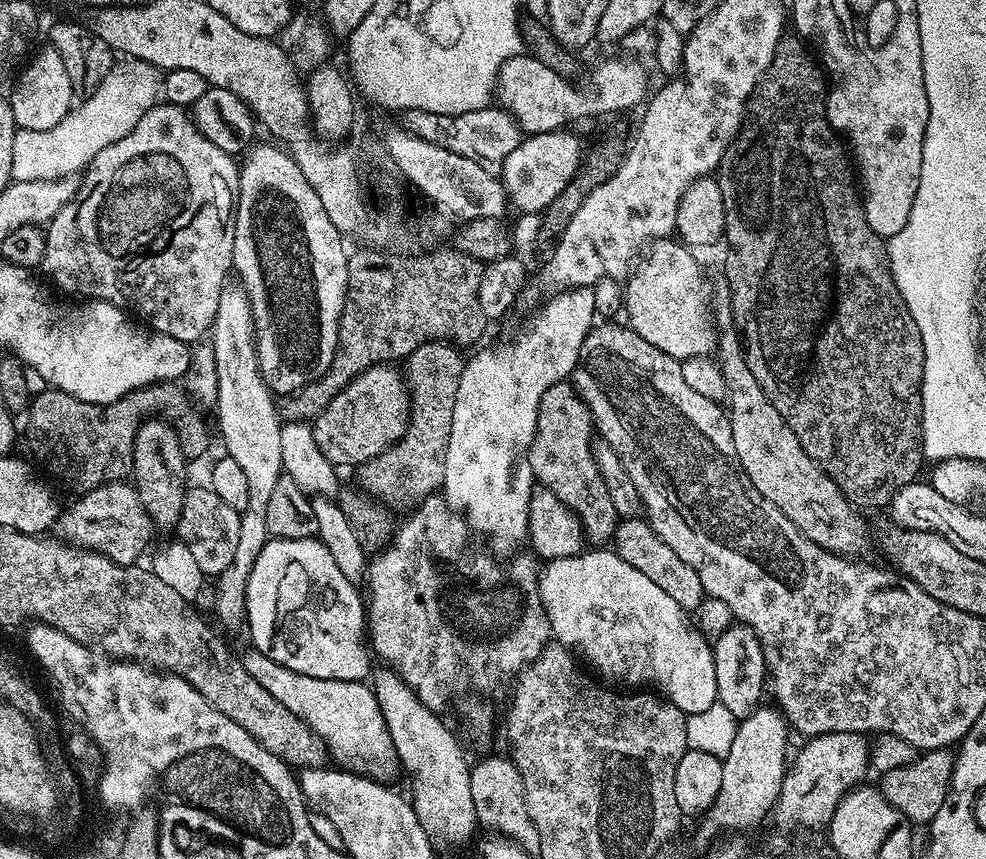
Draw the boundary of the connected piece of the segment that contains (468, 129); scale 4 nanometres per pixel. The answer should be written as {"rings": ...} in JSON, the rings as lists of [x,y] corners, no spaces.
{"rings":[[[489,106],[482,110],[470,110],[466,114],[444,115],[430,111],[410,111],[405,113],[404,124],[418,138],[443,149],[453,150],[462,157],[474,158],[486,171],[495,173],[504,167],[506,158],[522,139],[519,124],[509,112],[499,106]]]}

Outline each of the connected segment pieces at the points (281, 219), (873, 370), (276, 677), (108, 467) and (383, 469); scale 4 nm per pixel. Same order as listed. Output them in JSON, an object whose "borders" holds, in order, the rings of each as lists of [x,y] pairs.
{"borders":[[[[272,142],[267,143],[260,145],[257,143],[255,146],[249,147],[243,157],[245,160],[242,160],[240,164],[240,181],[238,182],[238,194],[236,195],[236,233],[234,234],[232,267],[235,275],[240,275],[238,277],[239,283],[250,298],[254,330],[256,331],[256,357],[258,358],[262,378],[272,393],[291,394],[297,392],[302,386],[322,378],[322,374],[326,374],[326,370],[334,358],[340,319],[344,309],[344,299],[348,293],[348,257],[350,252],[349,249],[344,249],[344,244],[346,245],[345,237],[341,236],[339,230],[334,226],[334,222],[330,222],[318,194],[314,194],[314,186],[310,186],[310,182],[306,182],[306,174],[302,174],[302,170],[298,170],[298,162],[294,162],[294,158],[288,155],[283,147]]],[[[795,34],[781,36],[770,66],[756,83],[756,89],[748,100],[740,133],[724,151],[720,167],[714,173],[718,188],[721,190],[722,202],[725,203],[725,228],[722,240],[724,244],[728,243],[728,253],[724,256],[722,279],[728,283],[728,288],[732,291],[732,319],[736,331],[742,337],[744,357],[750,366],[750,374],[754,374],[766,398],[770,398],[774,410],[782,414],[786,426],[794,430],[802,450],[806,450],[806,454],[814,458],[817,466],[834,481],[838,490],[842,490],[842,494],[853,506],[865,510],[864,508],[880,508],[883,504],[884,507],[891,505],[892,495],[913,483],[919,477],[916,475],[920,472],[920,464],[925,463],[920,401],[920,384],[924,381],[924,347],[922,334],[909,315],[904,300],[896,291],[885,241],[878,234],[874,234],[874,230],[870,230],[864,217],[864,209],[858,199],[858,188],[854,183],[854,168],[841,137],[826,118],[825,99],[826,76],[821,65],[814,59],[809,45]]],[[[255,650],[241,655],[239,662],[246,674],[254,678],[254,682],[270,690],[270,694],[274,694],[274,698],[278,698],[278,702],[290,710],[290,714],[302,718],[302,722],[306,722],[306,726],[318,734],[321,742],[328,747],[329,757],[341,769],[381,782],[391,781],[391,776],[401,771],[402,765],[396,757],[394,742],[390,738],[390,730],[386,730],[376,695],[364,680],[310,678]]],[[[176,382],[163,384],[147,384],[144,388],[134,390],[122,398],[118,398],[112,404],[95,404],[94,402],[82,402],[65,392],[59,392],[57,388],[48,387],[44,392],[37,392],[31,397],[31,404],[26,411],[28,418],[28,444],[32,452],[53,472],[61,476],[68,484],[77,488],[77,493],[83,494],[94,490],[103,484],[112,484],[115,480],[124,480],[132,470],[132,447],[134,438],[140,425],[149,418],[159,418],[175,428],[176,437],[180,443],[180,449],[185,461],[192,462],[199,456],[208,452],[208,447],[214,440],[214,432],[208,429],[204,416],[200,412],[195,400],[191,399],[183,387]]],[[[435,340],[418,346],[406,357],[406,383],[412,398],[412,413],[406,434],[392,448],[359,465],[359,487],[393,509],[415,505],[439,493],[446,474],[446,446],[450,446],[450,422],[454,418],[454,398],[466,363],[455,343]]]]}

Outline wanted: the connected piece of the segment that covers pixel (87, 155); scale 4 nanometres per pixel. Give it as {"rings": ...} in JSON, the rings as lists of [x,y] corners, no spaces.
{"rings":[[[129,59],[124,63],[128,64],[113,66],[95,91],[79,101],[80,108],[79,104],[73,107],[53,129],[45,132],[17,131],[12,159],[13,181],[57,180],[83,173],[98,150],[106,150],[106,146],[118,142],[118,138],[126,138],[126,134],[138,126],[142,114],[157,103],[162,76],[144,60]]]}

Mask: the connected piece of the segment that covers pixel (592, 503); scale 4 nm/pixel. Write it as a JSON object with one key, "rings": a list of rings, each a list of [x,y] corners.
{"rings":[[[563,380],[542,394],[542,402],[538,406],[538,426],[528,451],[528,461],[535,479],[543,487],[554,490],[564,505],[580,517],[587,543],[604,546],[616,535],[618,517],[610,493],[606,491],[606,482],[602,482],[602,474],[598,474],[598,462],[594,462],[593,436],[590,410],[575,387],[568,380]]]}

